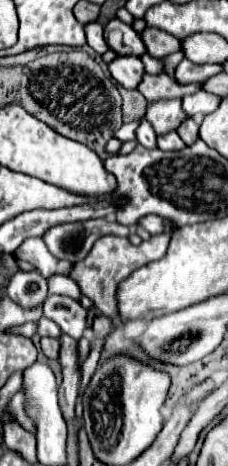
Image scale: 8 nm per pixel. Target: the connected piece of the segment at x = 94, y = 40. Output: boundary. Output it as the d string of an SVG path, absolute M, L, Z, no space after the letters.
M91 22L85 26L85 34L87 34L87 44L99 52L99 54L105 54L109 50L107 42L105 42L105 36L103 36L103 26L99 22Z

